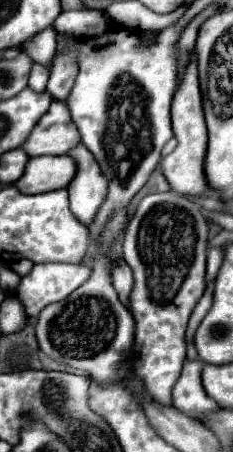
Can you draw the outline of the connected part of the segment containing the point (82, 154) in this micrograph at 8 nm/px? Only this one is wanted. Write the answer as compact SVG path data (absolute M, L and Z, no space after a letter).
M81 143L75 145L73 149L69 149L67 155L73 157L75 167L77 167L77 173L67 187L71 211L83 225L89 225L93 221L99 205L105 199L107 179L101 175L101 169L99 169L95 157Z

